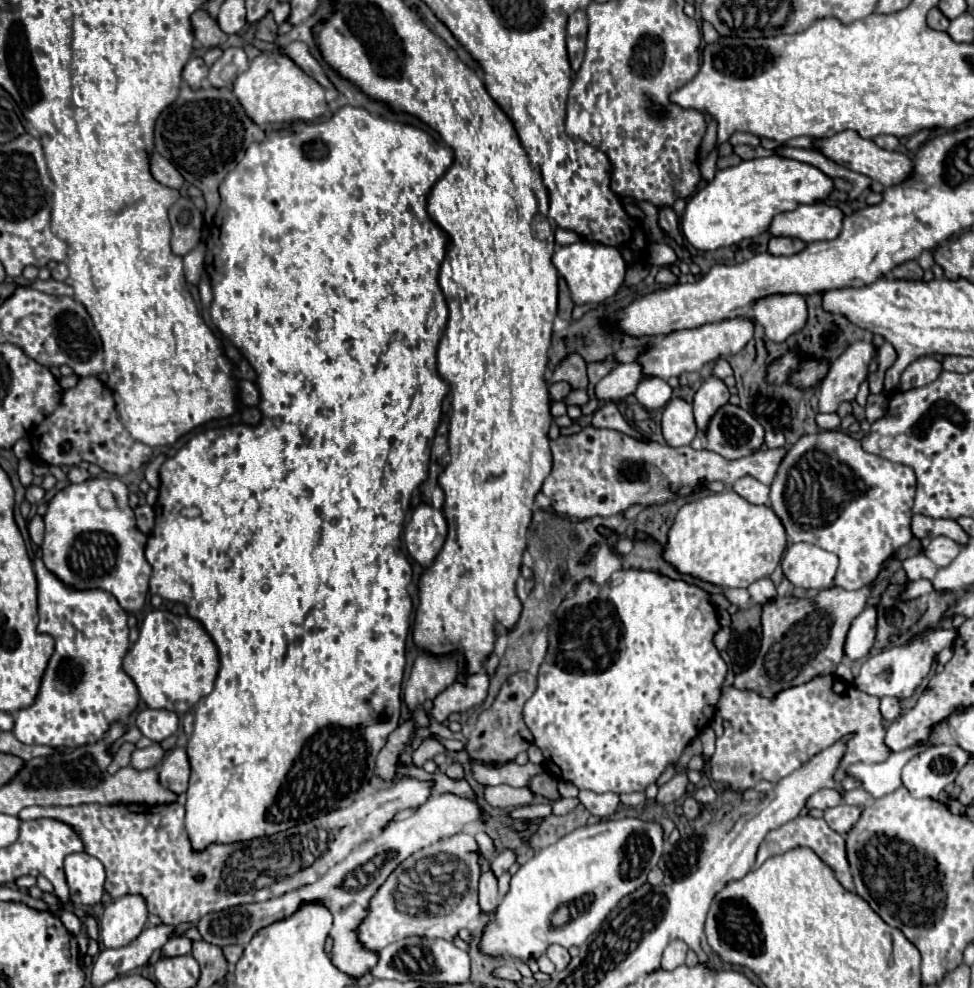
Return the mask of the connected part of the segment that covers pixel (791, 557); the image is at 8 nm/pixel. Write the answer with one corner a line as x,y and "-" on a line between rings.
788,533
787,538
788,547
782,559
784,577
795,587
804,589
822,589
832,585
838,557
806,541
794,543

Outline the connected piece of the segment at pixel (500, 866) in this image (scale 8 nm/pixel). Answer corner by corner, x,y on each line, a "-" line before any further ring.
504,849
498,855
492,857
492,871
496,877
500,877
512,863
516,861
516,853
512,849

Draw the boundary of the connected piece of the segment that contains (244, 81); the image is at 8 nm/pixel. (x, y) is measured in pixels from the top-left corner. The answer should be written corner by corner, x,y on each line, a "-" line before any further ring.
260,53
250,61
250,69
238,75
232,85
234,95
242,103
246,115
254,123
282,123
282,121
312,121
326,111
324,87
318,81
308,77
292,59
280,53

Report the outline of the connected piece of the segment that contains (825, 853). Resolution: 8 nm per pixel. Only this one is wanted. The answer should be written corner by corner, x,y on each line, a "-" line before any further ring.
800,815
800,817
796,817
796,819
788,821
788,823
784,823
782,827
770,831
770,833
766,835
766,839
762,841
760,849
758,849
758,857
756,857
754,867
760,867
768,857
786,853
786,851
790,851
790,849
794,849
794,847
812,847
814,853
816,853
824,863
828,863
828,865
834,869
838,881
840,881
848,891
854,891
854,881
852,881
852,875
850,875
850,865
846,863
846,839
844,839
842,835
838,835
836,831
832,831
824,819
816,819
816,817
812,817
812,815

